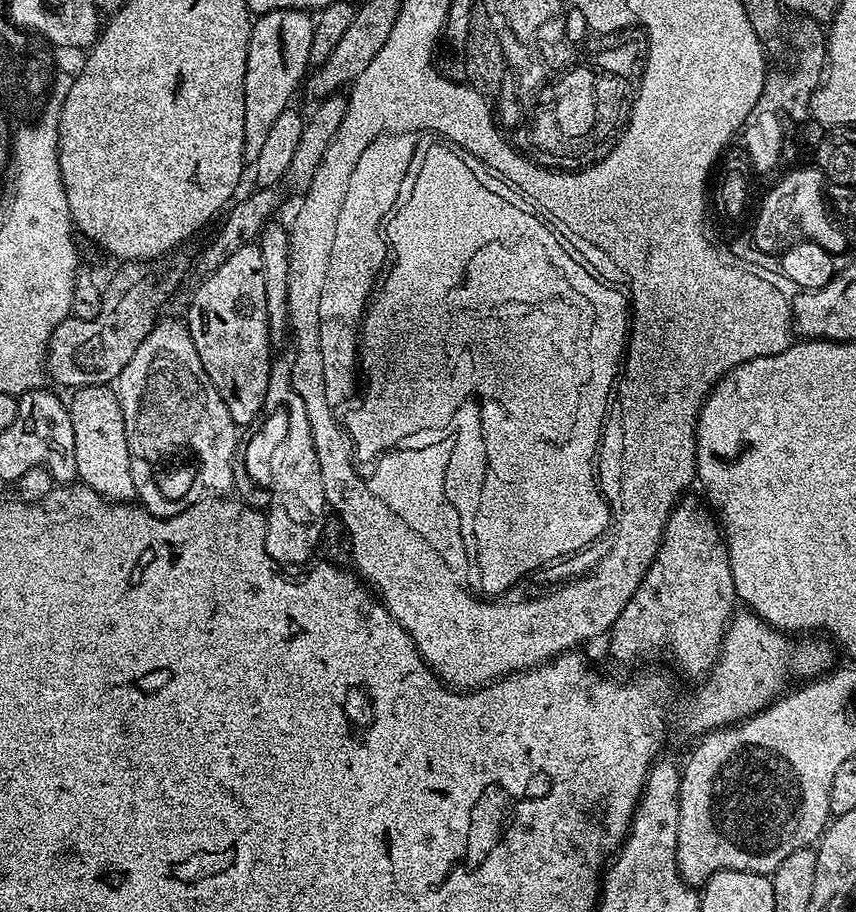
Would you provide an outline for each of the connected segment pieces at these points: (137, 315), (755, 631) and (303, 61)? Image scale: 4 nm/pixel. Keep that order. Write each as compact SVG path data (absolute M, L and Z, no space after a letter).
M134 260L119 265L120 273L103 289L100 313L92 320L69 318L59 324L48 343L46 372L56 384L65 384L68 390L85 388L91 384L111 385L122 374L126 362L134 358L134 350L142 346L142 338L158 323L168 297L181 285L182 272L176 268L167 268L164 262L145 262Z
M737 611L728 624L715 666L703 677L701 684L704 685L684 704L689 726L699 734L707 734L747 720L755 712L775 704L793 683L792 676L819 678L833 667L833 645L827 639L800 638L797 644L792 640L795 639L791 635L770 627L755 612Z
M283 8L255 17L246 54L244 78L244 162L252 166L278 116L290 108L292 95L301 87L310 65L314 20L305 9Z

